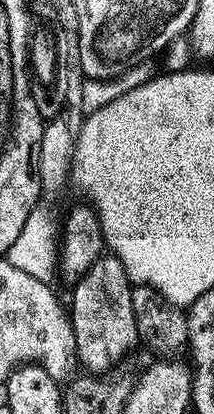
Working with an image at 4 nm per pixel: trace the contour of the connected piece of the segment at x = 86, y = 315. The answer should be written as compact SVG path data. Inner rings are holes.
M104 253L100 259L86 269L83 277L74 284L72 291L72 311L70 307L70 318L72 320L72 332L74 333L74 345L76 346L76 359L85 372L108 373L112 367L132 346L138 343L138 332L136 330L136 318L134 317L134 305L132 304L132 288L126 269L122 261L111 253Z

